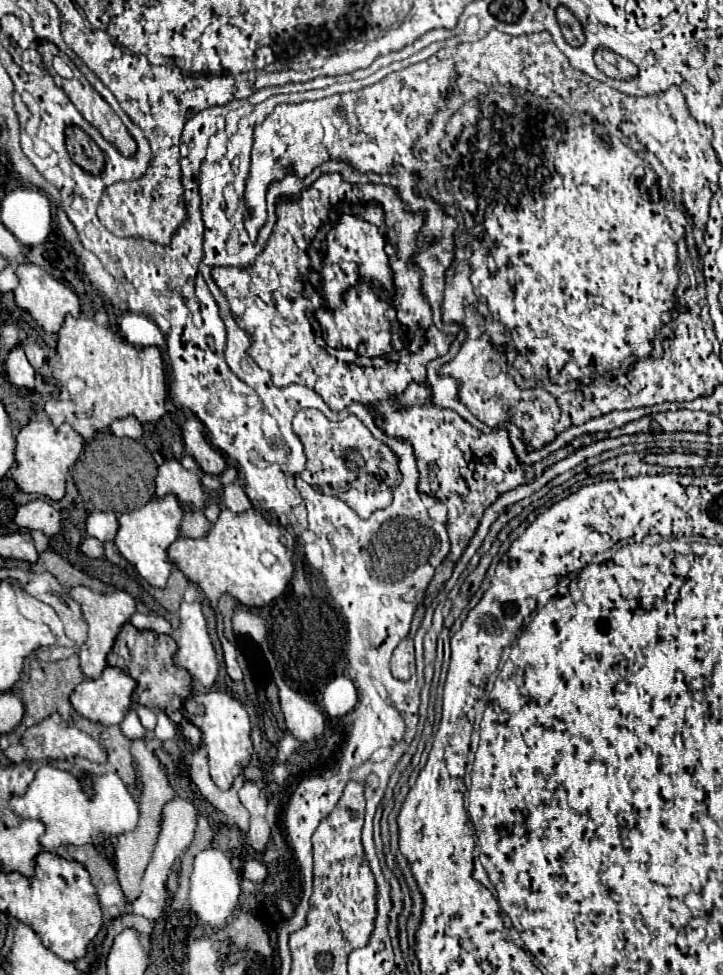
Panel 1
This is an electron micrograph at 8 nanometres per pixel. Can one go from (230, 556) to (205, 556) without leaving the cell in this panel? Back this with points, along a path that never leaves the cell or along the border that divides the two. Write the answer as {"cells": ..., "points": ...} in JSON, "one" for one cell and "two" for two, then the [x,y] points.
{"cells":"one","points":[[217,552]]}

